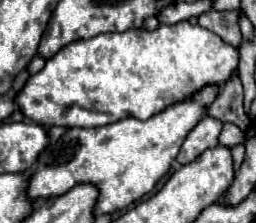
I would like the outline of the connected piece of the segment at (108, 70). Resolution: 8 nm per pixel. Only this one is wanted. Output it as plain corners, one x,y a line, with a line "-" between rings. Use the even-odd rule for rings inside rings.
182,20
178,24
158,24
156,30
132,28
128,32
106,32
88,40
78,40
62,48
56,56
46,60
46,66
30,76
16,102
26,118
32,118
40,126
64,126
64,128
96,128
118,122
122,118
148,120
150,116
166,110
172,104
190,100
206,86
224,86
232,74
238,74
240,52
232,44
226,44
214,32
202,28
194,20

